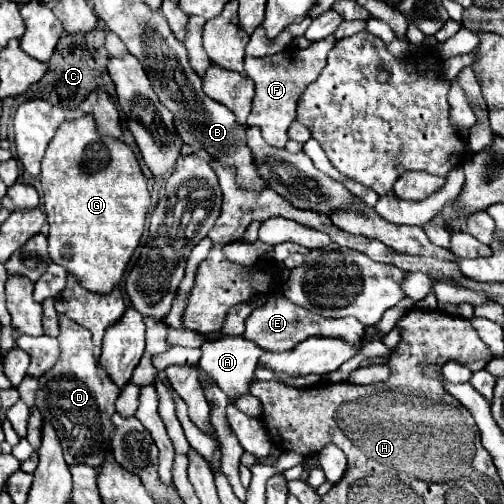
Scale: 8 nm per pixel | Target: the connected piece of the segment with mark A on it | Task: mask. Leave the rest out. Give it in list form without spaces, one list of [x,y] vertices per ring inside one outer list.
[[[242,335],[238,337],[222,337],[216,341],[204,341],[200,347],[200,367],[216,381],[216,385],[232,399],[236,395],[248,393],[248,383],[252,383],[250,377],[254,377],[254,369],[258,365],[258,355],[264,353],[266,349],[260,349],[254,341],[244,339]]]

